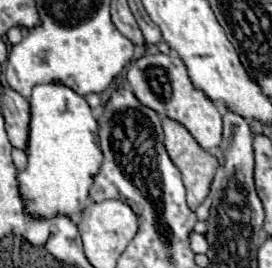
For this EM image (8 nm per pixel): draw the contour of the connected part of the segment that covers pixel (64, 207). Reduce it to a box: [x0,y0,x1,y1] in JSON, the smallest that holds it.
[18,83,102,217]

